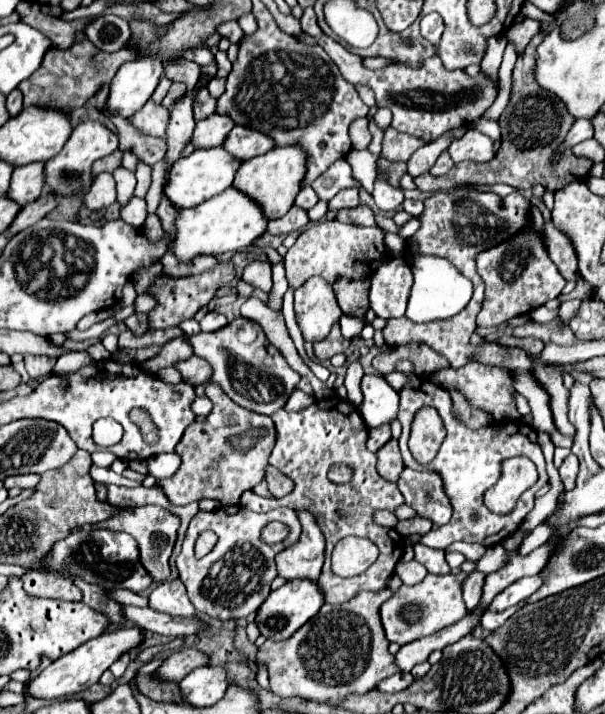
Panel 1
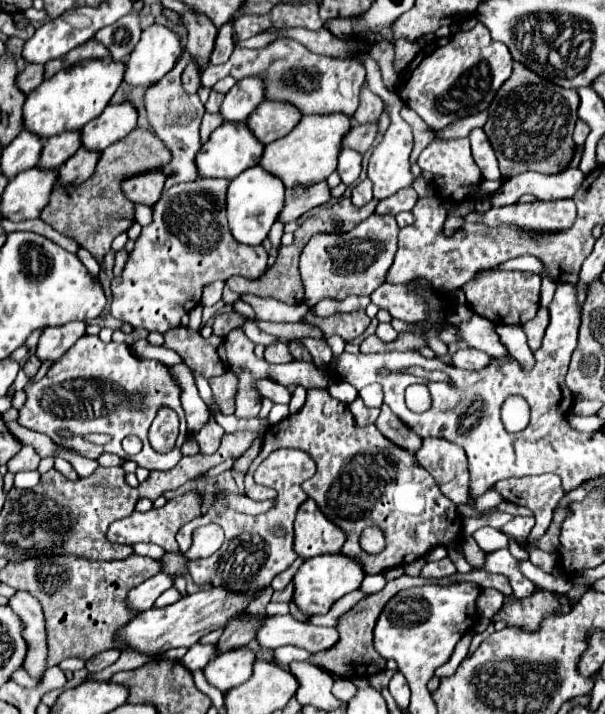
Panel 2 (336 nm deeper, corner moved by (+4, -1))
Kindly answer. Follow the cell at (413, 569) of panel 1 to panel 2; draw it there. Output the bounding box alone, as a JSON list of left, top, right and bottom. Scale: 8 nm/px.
[360,574,386,594]

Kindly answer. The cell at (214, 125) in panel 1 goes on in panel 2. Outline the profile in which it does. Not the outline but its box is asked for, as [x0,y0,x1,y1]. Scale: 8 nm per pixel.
[220,78,262,122]

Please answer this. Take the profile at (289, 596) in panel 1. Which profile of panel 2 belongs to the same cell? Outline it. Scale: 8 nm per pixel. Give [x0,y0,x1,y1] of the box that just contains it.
[292,554,364,616]

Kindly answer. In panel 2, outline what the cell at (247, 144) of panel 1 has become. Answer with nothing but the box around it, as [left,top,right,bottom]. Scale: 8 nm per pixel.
[246,102,302,146]

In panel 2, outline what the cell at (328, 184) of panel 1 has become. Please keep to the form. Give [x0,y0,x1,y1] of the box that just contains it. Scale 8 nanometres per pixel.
[336,150,362,184]

